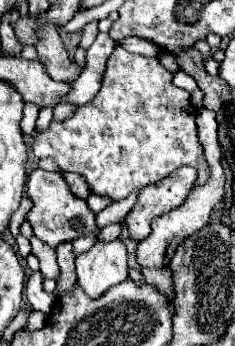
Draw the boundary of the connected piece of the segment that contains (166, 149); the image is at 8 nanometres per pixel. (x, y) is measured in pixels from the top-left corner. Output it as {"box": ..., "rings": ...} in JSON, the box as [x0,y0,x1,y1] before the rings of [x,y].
{"box":[33,46,209,200],"rings":[[[117,46],[107,60],[107,70],[99,94],[89,104],[79,106],[69,120],[51,122],[47,132],[37,134],[33,142],[35,156],[53,158],[63,172],[81,174],[87,180],[91,192],[97,196],[109,196],[111,200],[123,200],[131,192],[139,192],[149,184],[157,184],[181,166],[193,166],[197,170],[197,182],[193,188],[203,186],[209,180],[209,164],[197,140],[191,94],[173,86],[171,78],[173,74],[165,70],[157,58],[131,54]]]}

